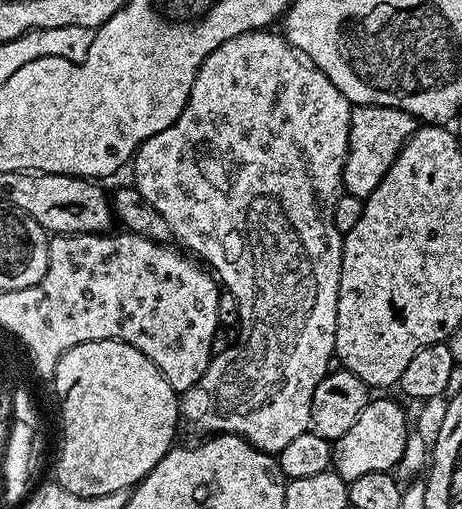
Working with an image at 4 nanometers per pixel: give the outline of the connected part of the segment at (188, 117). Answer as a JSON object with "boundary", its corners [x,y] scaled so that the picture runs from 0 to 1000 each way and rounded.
{"boundary":[[[591,57],[539,59],[519,71],[502,71],[502,79],[485,79],[476,94],[468,94],[433,126],[424,141],[424,157],[416,165],[416,181],[403,198],[403,210],[390,228],[355,259],[338,259],[320,277],[307,281],[290,303],[288,363],[299,375],[364,432],[364,448],[379,470],[387,468],[413,501],[426,503],[468,540],[470,552],[519,597],[519,629],[515,631],[515,664],[502,684],[463,695],[457,701],[442,739],[416,764],[400,768],[390,782],[390,813],[396,823],[411,821],[420,837],[439,845],[439,855],[509,853],[532,868],[543,868],[574,892],[602,894],[636,859],[673,843],[675,770],[684,770],[684,754],[701,747],[716,725],[725,701],[723,670],[727,668],[727,613],[732,611],[732,560],[736,558],[736,527],[740,525],[742,462],[719,436],[719,420],[727,409],[727,393],[745,377],[740,340],[745,314],[753,299],[753,259],[758,257],[758,220],[762,202],[684,134],[675,122],[654,112],[608,65],[591,67]]]}

